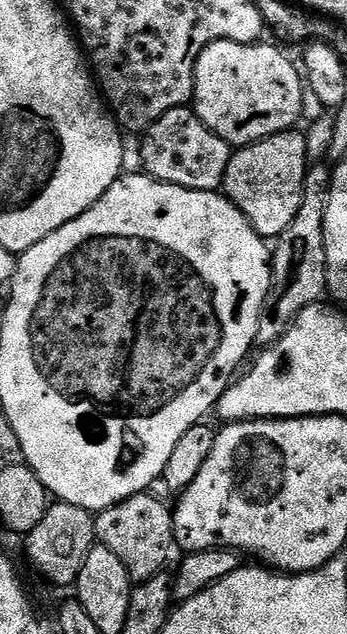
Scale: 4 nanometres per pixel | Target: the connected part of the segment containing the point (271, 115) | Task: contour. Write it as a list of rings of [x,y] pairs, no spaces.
[[[218,41],[205,51],[197,59],[195,68],[195,96],[193,108],[195,114],[205,123],[209,131],[213,131],[221,139],[225,139],[232,147],[251,145],[266,137],[272,137],[278,133],[285,133],[296,128],[300,124],[302,115],[302,91],[305,86],[301,69],[282,53],[282,48],[274,44],[242,45],[232,41]]]

